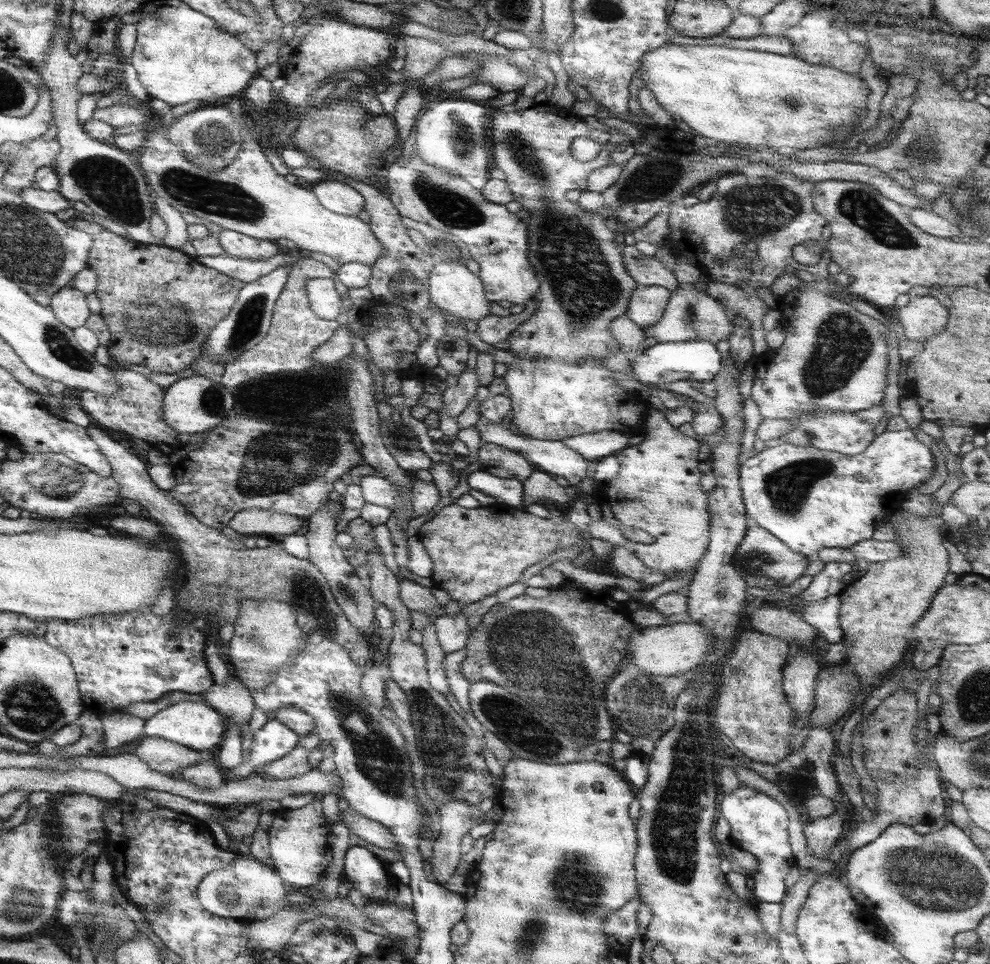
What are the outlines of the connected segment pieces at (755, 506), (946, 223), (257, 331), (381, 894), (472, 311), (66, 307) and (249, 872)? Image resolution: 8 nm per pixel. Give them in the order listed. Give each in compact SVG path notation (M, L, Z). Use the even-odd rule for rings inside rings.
M911 428L906 430L884 431L880 435L874 437L872 443L864 450L864 452L856 456L843 456L836 452L818 450L818 448L810 448L810 446L792 446L792 444L780 444L775 448L766 447L756 456L748 457L742 460L738 468L739 484L741 498L745 506L745 515L754 520L759 528L781 540L791 551L802 553L808 559L815 558L819 550L822 548L850 548L853 544L861 540L872 539L874 528L878 523L878 518L889 518L889 500L902 492L908 492L916 485L926 481L932 475L932 469L936 467L935 456L932 450L921 444L915 435L915 431Z
M913 208L908 210L909 219L916 228L928 234L948 239L953 236L964 238L959 227L949 217L937 215L931 209Z
M292 259L285 265L273 268L259 280L244 283L228 316L216 324L203 344L204 359L226 366L235 361L245 350L255 347L266 336L271 325L274 305L283 291L294 261L295 259Z
M355 841L345 854L343 878L350 888L367 896L372 903L380 905L387 897L388 866L364 845Z
M436 261L434 268L430 271L428 279L429 299L446 314L462 318L465 321L474 320L478 322L481 318L490 316L491 302L486 298L483 282L478 275L474 275L466 265L460 262Z
M70 286L55 292L50 299L49 307L62 324L72 329L82 327L91 313L86 295Z
M238 855L228 868L219 868L210 872L200 881L196 892L206 912L246 922L270 918L282 909L292 906L286 901L289 892L285 889L285 884L276 870L245 855Z

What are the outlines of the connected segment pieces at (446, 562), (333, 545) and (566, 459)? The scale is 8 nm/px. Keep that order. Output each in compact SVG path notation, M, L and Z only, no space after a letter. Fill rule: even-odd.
M455 502L449 504L432 520L424 522L417 536L432 559L431 578L434 583L461 606L482 601L497 591L516 583L528 566L538 564L542 562L542 559L546 560L556 550L581 544L581 534L572 526L572 523L568 524L568 520L556 526L554 522L529 514L522 508L507 508L500 503L492 502L485 502L479 508L461 508Z
M329 500L325 506L326 508L320 508L318 512L314 512L314 516L306 519L308 530L306 530L304 536L307 538L309 546L309 557L307 559L314 563L323 574L330 593L334 596L334 600L336 600L350 624L355 626L368 639L376 642L379 631L375 624L376 603L368 588L365 588L360 582L360 578L354 571L355 567L351 565L350 559L344 556L343 549L336 543L335 539L339 533L336 532L337 522L332 517L343 511L341 501Z
M483 418L479 419L476 426L480 431L480 436L483 438L483 443L496 444L496 446L502 446L502 448L516 452L516 454L524 456L532 464L535 471L543 471L553 477L562 477L575 487L586 477L589 462L574 452L572 448L566 448L566 444L562 440L530 438L519 434L512 427L506 428L502 425L501 422L487 422Z

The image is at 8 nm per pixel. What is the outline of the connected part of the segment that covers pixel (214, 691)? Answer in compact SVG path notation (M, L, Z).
M228 677L223 685L213 683L204 693L203 702L215 708L225 718L229 716L240 734L255 709L251 690L235 677Z

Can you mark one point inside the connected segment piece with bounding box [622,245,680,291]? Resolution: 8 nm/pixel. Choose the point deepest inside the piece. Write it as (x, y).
(647, 271)

